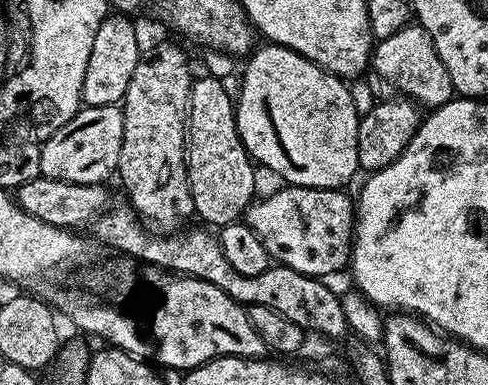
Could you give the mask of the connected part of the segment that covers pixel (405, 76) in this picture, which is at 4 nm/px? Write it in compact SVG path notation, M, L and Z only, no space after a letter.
M418 23L402 27L402 31L390 35L390 39L376 41L370 69L378 76L385 77L400 92L397 94L416 102L417 106L428 105L429 110L434 110L439 105L445 105L447 101L453 100L454 90L450 83L450 71L446 71L442 59L438 59L438 51L430 35Z

